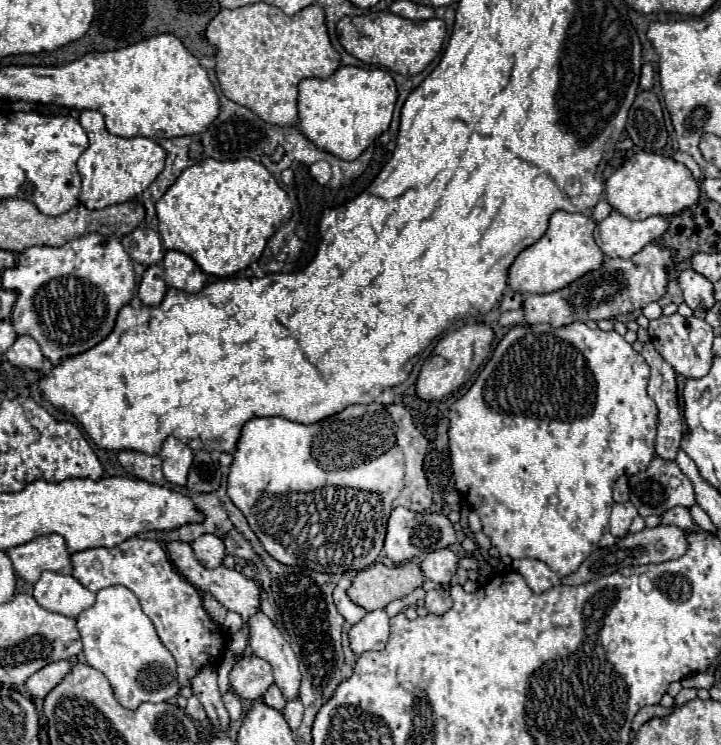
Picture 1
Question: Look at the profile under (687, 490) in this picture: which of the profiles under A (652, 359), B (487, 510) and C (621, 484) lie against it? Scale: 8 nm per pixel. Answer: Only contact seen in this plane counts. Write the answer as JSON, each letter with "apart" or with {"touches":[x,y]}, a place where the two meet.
{"A":{"touches":[663,457]},"B":{"touches":[649,463]},"C":{"touches":[628,488]}}

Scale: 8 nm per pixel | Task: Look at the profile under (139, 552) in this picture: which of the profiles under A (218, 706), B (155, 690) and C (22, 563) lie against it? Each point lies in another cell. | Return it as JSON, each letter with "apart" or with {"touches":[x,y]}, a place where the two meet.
{"A":{"touches":[200,669]},"B":{"touches":[151,623]},"C":{"touches":[72,564]}}

